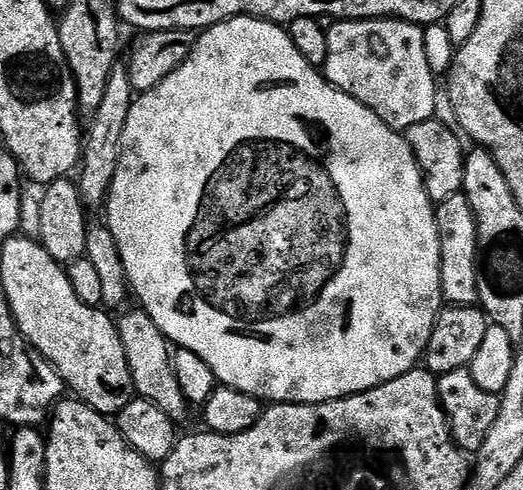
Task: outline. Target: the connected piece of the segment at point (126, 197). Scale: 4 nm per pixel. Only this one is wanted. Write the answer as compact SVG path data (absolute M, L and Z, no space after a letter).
M233 17L233 18L232 18L232 19L228 19L228 20L227 20L227 21L225 21L225 22L224 22L224 23L220 23L220 24L219 24L219 25L213 25L213 27L211 27L211 29L204 29L204 30L201 30L201 32L199 32L199 33L198 33L198 34L197 34L197 37L196 37L196 40L195 40L195 43L194 43L194 46L193 46L193 47L192 47L192 51L191 51L191 52L190 52L190 54L189 54L189 55L188 55L188 59L184 59L184 63L183 63L183 64L182 64L182 66L180 66L180 68L178 68L178 69L177 69L177 70L176 70L176 71L172 71L172 75L168 75L168 79L164 79L164 83L160 83L160 84L159 84L159 85L157 85L157 86L156 86L156 87L152 87L152 91L148 91L148 92L147 92L147 93L139 93L139 94L137 94L137 96L135 96L135 98L134 98L134 105L133 105L133 107L131 107L131 108L130 108L130 110L129 110L129 111L128 111L128 123L124 123L124 135L123 135L123 136L122 136L122 150L121 150L121 151L120 151L120 159L119 159L119 160L118 160L118 166L117 166L117 167L116 167L116 175L115 175L115 176L114 176L114 178L113 178L113 179L112 179L112 187L111 187L111 188L110 188L110 195L109 195L109 197L107 197L107 199L106 199L106 204L105 204L105 206L104 206L104 214L105 214L105 213L106 213L106 217L104 217L104 221L105 221L105 224L107 224L107 225L109 225L109 227L110 227L110 230L111 230L111 231L112 231L112 235L113 235L113 236L114 236L114 238L115 238L115 239L116 239L116 247L120 247L120 259L121 259L121 260L122 260L122 262L123 262L123 263L124 263L124 267L125 267L125 268L126 268L126 280L127 280L127 282L128 282L128 285L129 285L129 288L130 288L130 289L131 289L131 290L132 290L132 293L133 293L133 296L134 296L134 293L135 293L135 295L136 295L136 296L138 296L138 301L137 301L137 304L138 304L138 305L139 305L139 306L141 306L141 308L143 308L143 309L145 309L145 311L146 311L146 314L147 314L147 315L148 315L148 316L149 316L149 317L151 317L151 319L153 319L153 321L154 321L154 322L155 322L155 323L156 323L156 327L160 327L160 331L161 331L161 332L162 332L162 334L163 334L163 335L165 335L165 337L166 337L166 340L167 340L167 341L169 341L169 342L171 342L171 343L173 343L173 344L174 344L174 345L175 345L175 346L177 346L177 348L178 348L178 349L187 349L187 350L188 350L188 351L192 351L192 352L193 352L193 353L195 353L195 354L196 354L196 355L200 355L200 359L204 359L204 363L208 363L208 367L212 367L212 371L213 371L213 372L214 372L214 379L215 379L215 382L218 382L218 383L221 383L221 384L222 384L222 385L223 385L223 386L225 386L225 388L227 388L227 389L235 389L235 390L236 390L236 391L240 391L240 392L241 392L241 393L247 393L247 394L248 394L248 395L252 395L252 396L253 396L253 397L256 397L256 398L259 398L259 399L261 399L261 400L262 400L262 401L263 401L263 402L266 402L266 403L293 403L293 404L296 404L296 405L315 405L315 404L316 404L316 403L324 403L324 402L325 402L325 401L335 401L335 400L336 400L336 399L340 399L340 398L341 398L341 397L351 397L351 396L352 396L352 395L356 395L356 394L357 394L357 393L363 393L363 392L364 392L364 391L368 391L368 390L369 390L369 389L371 389L371 388L372 388L372 387L380 387L380 386L381 386L381 385L383 385L383 384L384 384L384 383L388 383L388 382L389 382L389 381L391 381L391 380L392 380L392 379L396 379L396 378L397 378L397 377L399 377L399 376L400 376L400 375L404 375L404 374L405 374L405 373L407 373L407 371L409 371L409 369L412 369L412 368L415 368L415 366L417 366L417 365L418 365L418 364L419 364L419 362L421 362L421 361L422 361L422 360L423 360L423 357L424 357L424 354L425 354L425 351L426 351L426 348L427 348L427 347L428 347L428 339L429 339L429 338L430 338L430 336L431 336L431 335L432 335L432 327L433 327L433 326L434 326L434 324L435 324L435 323L436 323L436 319L437 319L437 318L438 318L438 315L439 315L439 313L441 313L441 312L442 312L442 310L443 310L443 308L444 308L444 302L443 302L443 299L442 299L442 284L441 284L441 283L440 283L440 271L441 271L441 270L442 270L442 268L441 268L441 267L440 267L440 239L439 239L439 238L438 238L438 224L437 224L437 223L436 223L436 219L435 219L435 218L434 218L434 215L435 215L435 212L436 212L436 205L435 205L435 202L433 202L433 201L431 201L431 200L430 200L430 196L428 196L428 194L426 194L426 188L425 188L425 187L424 187L424 183L423 183L423 182L422 182L422 172L421 172L421 171L420 171L420 167L419 167L419 166L418 166L418 164L417 164L417 163L416 163L416 159L415 159L415 158L414 158L414 152L412 152L412 150L410 150L410 145L409 145L409 143L408 143L408 142L407 142L407 141L406 141L406 138L405 138L405 136L403 136L403 134L402 134L402 133L401 133L401 132L399 132L399 130L397 130L397 129L389 129L389 128L388 128L388 126L387 126L387 125L386 125L386 124L385 124L385 123L384 123L384 122L382 122L382 121L381 121L381 120L380 120L380 118L378 118L378 117L377 117L377 116L376 116L376 114L374 114L374 113L373 113L373 112L372 112L372 111L368 111L368 107L364 107L364 103L360 103L360 102L359 102L359 101L357 101L357 100L356 100L356 99L352 99L352 98L351 98L351 97L350 97L350 96L348 96L348 95L347 95L347 94L346 94L346 93L345 93L345 92L344 92L344 91L340 91L340 90L339 90L339 89L337 89L337 87L335 87L335 86L334 86L334 85L332 85L332 84L330 84L330 82L329 82L329 81L327 81L327 80L326 80L326 78L325 78L325 76L323 76L323 74L322 74L322 73L321 73L321 72L319 72L319 70L318 70L318 69L317 69L317 68L315 68L315 66L312 66L312 65L310 65L310 64L309 64L309 63L308 63L308 59L304 59L304 55L300 55L300 51L296 51L296 46L294 46L294 45L293 45L293 43L292 43L292 39L291 39L291 38L290 38L290 34L289 34L289 32L287 32L287 30L286 30L286 29L285 29L285 28L283 28L283 26L280 26L280 25L274 25L274 24L272 24L272 23L271 23L271 22L270 22L270 21L261 21L261 20L260 20L260 19L256 19L256 18L255 18L255 17Z

